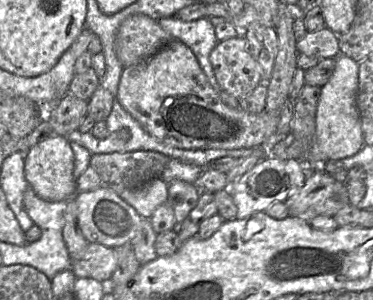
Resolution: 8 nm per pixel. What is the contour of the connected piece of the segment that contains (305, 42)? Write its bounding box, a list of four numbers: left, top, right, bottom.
[296,28,339,71]

